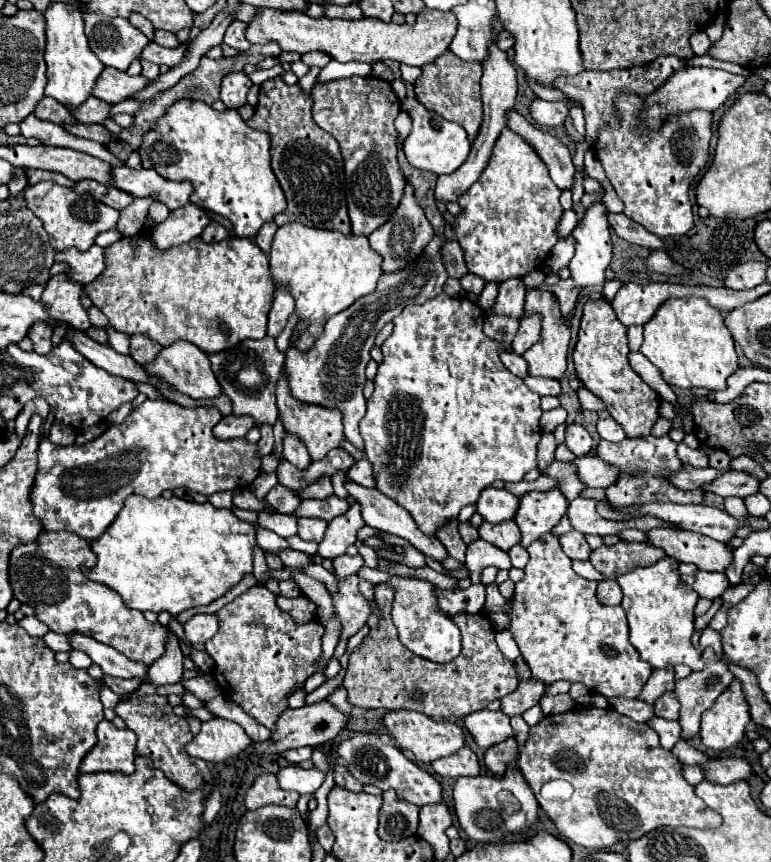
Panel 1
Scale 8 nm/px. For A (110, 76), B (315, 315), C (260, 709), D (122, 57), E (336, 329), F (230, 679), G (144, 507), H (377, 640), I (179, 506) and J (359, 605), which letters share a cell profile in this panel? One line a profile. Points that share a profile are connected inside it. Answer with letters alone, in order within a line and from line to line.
A
B
C F
D
E
G I
H
J

